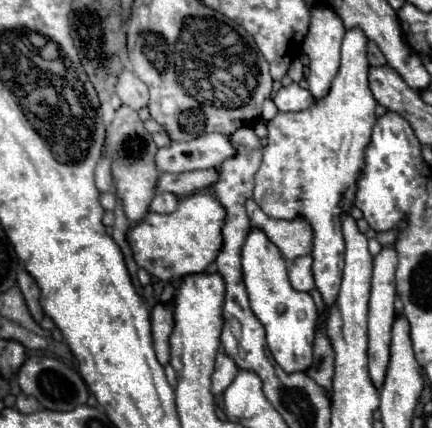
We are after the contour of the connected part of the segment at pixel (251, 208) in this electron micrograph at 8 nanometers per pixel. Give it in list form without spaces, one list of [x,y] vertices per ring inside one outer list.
[[[248,198],[246,212],[254,226],[260,226],[268,238],[278,246],[286,260],[296,260],[298,256],[306,256],[312,252],[314,230],[306,218],[294,220],[274,220],[260,210],[260,206]]]

